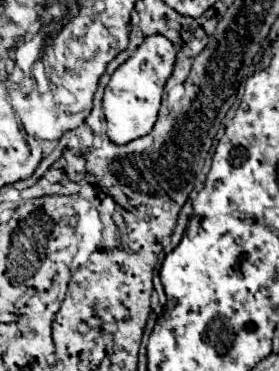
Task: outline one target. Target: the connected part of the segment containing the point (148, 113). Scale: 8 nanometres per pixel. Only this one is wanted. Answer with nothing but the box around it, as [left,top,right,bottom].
[104,35,177,145]

